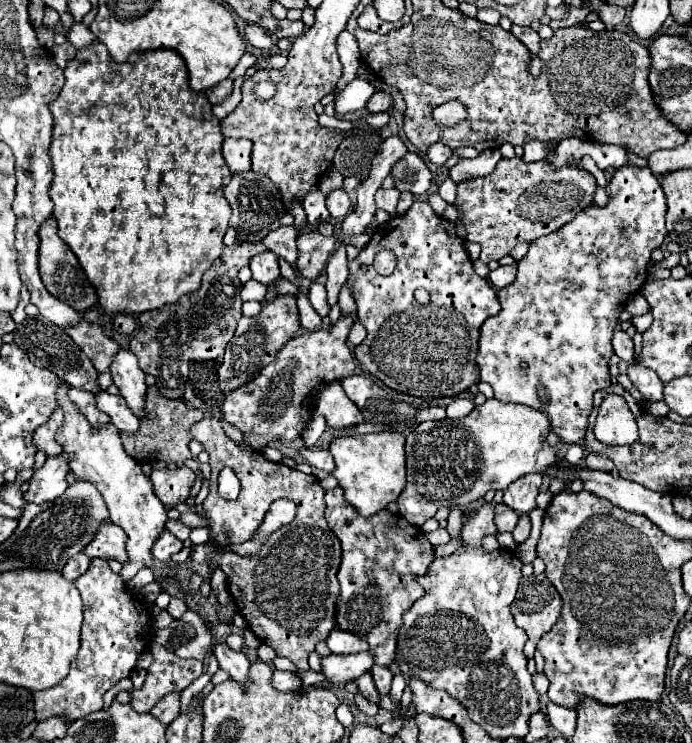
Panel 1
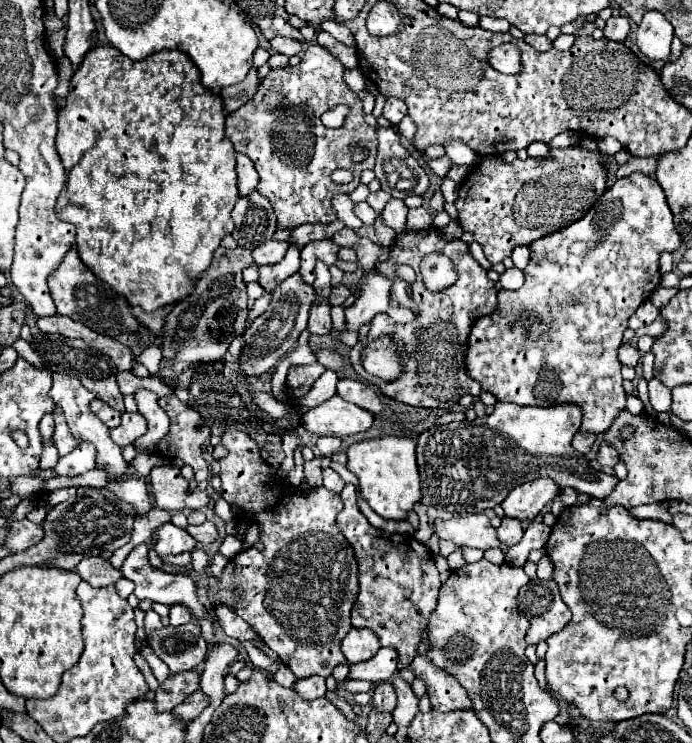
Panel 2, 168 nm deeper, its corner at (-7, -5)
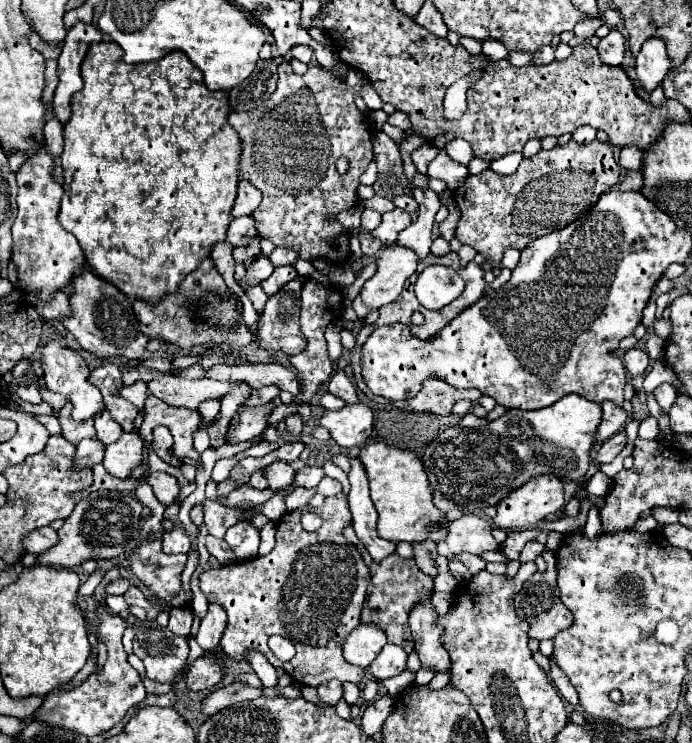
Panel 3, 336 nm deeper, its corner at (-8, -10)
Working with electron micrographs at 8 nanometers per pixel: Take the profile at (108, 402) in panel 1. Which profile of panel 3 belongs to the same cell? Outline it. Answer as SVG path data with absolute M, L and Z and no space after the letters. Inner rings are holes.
M124 432L116 442L106 446L104 468L116 478L128 478L132 468L136 468L142 460L144 442L136 432Z

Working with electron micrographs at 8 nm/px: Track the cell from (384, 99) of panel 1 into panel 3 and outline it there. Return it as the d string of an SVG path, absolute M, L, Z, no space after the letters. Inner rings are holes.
M392 112L390 116L388 116L388 124L392 124L392 126L396 126L396 128L400 128L400 130L410 130L410 120L408 120L408 114L406 112Z

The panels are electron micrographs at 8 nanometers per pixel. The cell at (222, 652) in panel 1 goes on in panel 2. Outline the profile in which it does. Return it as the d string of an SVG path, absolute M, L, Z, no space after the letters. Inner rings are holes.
M141 543L135 547L121 567L123 575L135 583L135 597L149 599L167 605L187 605L197 619L207 611L197 599L197 587L187 575L169 575L151 567L147 559L147 545Z

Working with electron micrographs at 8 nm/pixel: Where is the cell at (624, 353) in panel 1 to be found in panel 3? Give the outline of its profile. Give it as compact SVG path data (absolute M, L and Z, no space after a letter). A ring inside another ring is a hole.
M632 348L624 354L624 366L628 370L630 376L638 376L638 374L644 374L650 366L650 358L644 350L640 348Z

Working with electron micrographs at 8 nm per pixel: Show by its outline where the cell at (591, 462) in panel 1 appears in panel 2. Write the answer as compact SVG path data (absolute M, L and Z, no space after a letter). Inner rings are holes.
M603 441L599 451L597 451L597 461L603 467L615 467L617 461L619 461L619 453L617 453L615 447L611 447L611 445L607 445L607 441Z

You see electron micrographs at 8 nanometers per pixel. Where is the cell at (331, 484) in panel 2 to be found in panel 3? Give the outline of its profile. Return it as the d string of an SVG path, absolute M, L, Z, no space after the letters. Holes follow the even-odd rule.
M324 476L324 478L320 480L320 484L316 486L316 490L318 490L320 494L324 494L324 496L336 496L336 494L342 492L342 486L340 486L338 480Z

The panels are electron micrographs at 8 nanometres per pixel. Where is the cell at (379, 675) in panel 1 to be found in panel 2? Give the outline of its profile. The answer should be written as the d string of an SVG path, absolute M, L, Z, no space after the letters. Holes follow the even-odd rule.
M391 681L379 683L373 689L373 709L381 713L393 713L395 707L397 707L397 695L395 695L393 683Z

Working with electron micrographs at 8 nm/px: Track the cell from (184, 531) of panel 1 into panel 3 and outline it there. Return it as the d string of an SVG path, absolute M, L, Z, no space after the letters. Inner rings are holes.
M206 536L206 548L208 552L220 560L220 564L230 564L236 560L232 548L228 548L228 544L222 538L214 538L214 536Z

